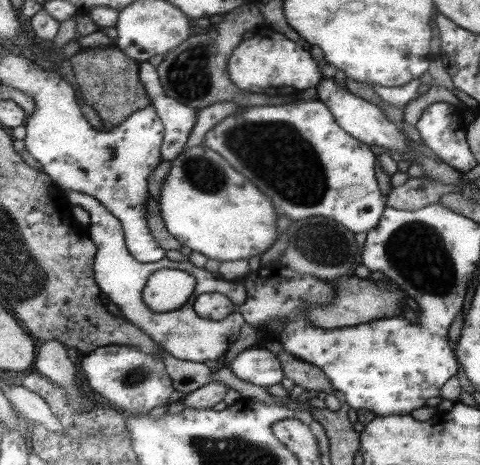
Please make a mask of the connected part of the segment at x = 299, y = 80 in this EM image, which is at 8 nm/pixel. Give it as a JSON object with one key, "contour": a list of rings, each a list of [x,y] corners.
{"contour":[[[260,29],[262,33],[252,39],[242,41],[228,59],[228,77],[230,81],[246,91],[246,93],[266,93],[266,95],[288,95],[294,91],[304,91],[308,87],[316,87],[320,81],[320,73],[316,69],[318,63],[312,61],[310,51],[302,49],[302,45],[290,41],[286,35],[272,31],[272,29]]]}

